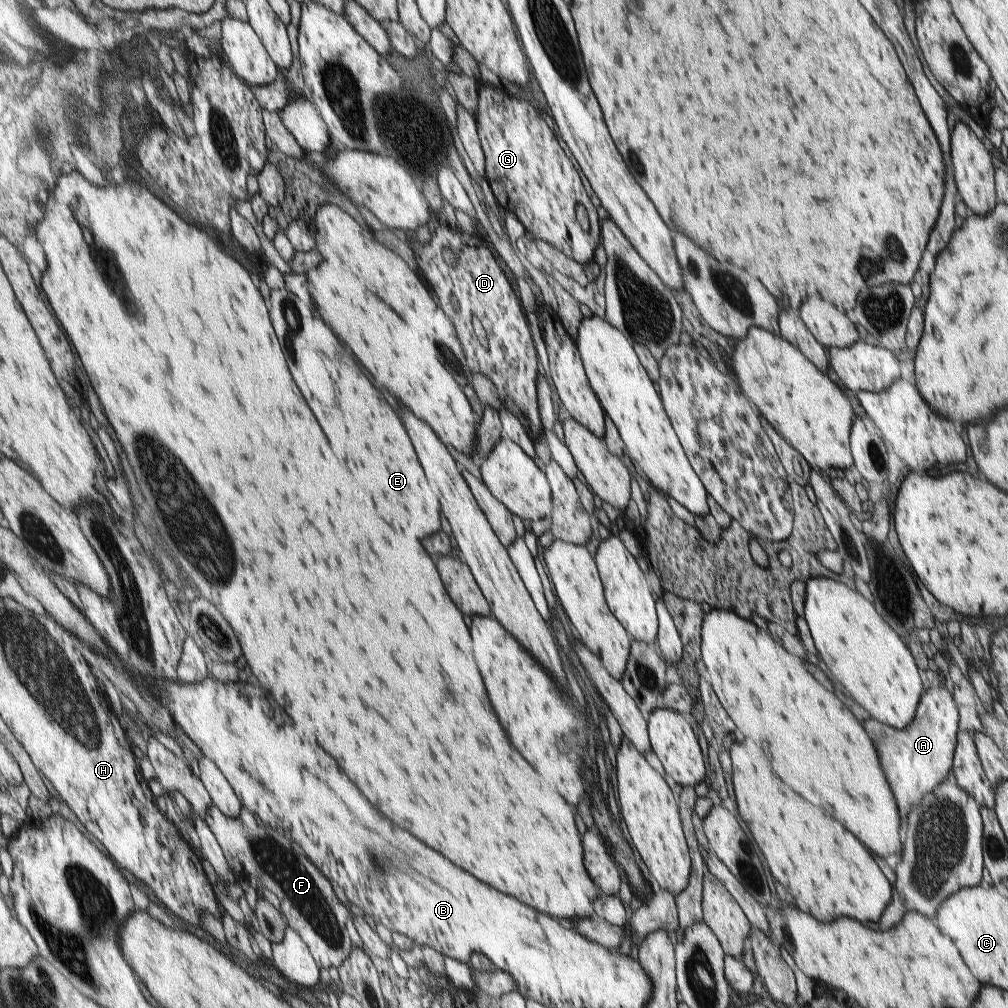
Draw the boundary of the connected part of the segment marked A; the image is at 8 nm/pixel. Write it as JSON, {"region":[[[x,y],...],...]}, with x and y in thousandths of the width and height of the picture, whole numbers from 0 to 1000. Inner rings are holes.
{"region":[[[926,678],[921,681],[918,688],[913,690],[906,714],[897,723],[887,723],[862,712],[856,715],[856,724],[860,726],[866,742],[870,744],[873,761],[892,804],[892,812],[899,812],[901,806],[910,800],[918,789],[925,787],[939,772],[943,772],[945,740],[948,740],[948,732],[951,729],[950,704],[947,704],[945,694],[936,681],[929,681]]]}

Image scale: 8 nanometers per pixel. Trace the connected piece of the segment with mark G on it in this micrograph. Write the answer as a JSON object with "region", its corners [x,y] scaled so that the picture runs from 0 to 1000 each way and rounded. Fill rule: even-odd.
{"region":[[[476,82],[473,84],[474,100],[473,109],[469,116],[472,121],[472,130],[480,153],[480,177],[485,181],[495,204],[503,210],[508,210],[511,216],[518,222],[529,235],[529,238],[539,238],[557,249],[560,256],[566,256],[574,262],[583,262],[588,256],[588,248],[594,242],[594,218],[590,212],[590,206],[584,198],[584,194],[578,188],[578,183],[574,179],[572,169],[564,161],[564,157],[555,149],[555,143],[549,135],[549,131],[543,127],[543,123],[537,119],[537,115],[531,111],[531,107],[523,101],[511,99],[492,88],[489,84]],[[576,202],[582,208],[586,228],[580,232],[576,224],[570,218],[570,204]]]}

